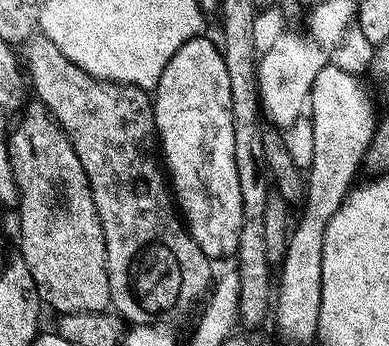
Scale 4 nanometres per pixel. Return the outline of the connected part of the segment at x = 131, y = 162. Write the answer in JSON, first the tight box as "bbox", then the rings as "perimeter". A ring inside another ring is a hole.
{"bbox":[26,37,203,325],"perimeter":[[[36,37],[27,44],[28,47],[28,63],[26,59],[26,71],[30,78],[30,85],[36,89],[37,95],[35,95],[39,102],[43,103],[47,107],[49,113],[51,113],[56,122],[59,123],[61,129],[68,134],[68,140],[74,145],[74,151],[78,153],[78,159],[82,161],[82,169],[86,169],[86,177],[90,181],[92,186],[92,196],[94,197],[94,205],[98,209],[98,217],[100,218],[100,224],[104,230],[104,240],[106,241],[106,253],[108,254],[108,280],[110,281],[110,293],[112,294],[111,306],[115,308],[117,312],[129,324],[134,325],[134,317],[136,317],[136,307],[126,307],[126,305],[132,305],[128,303],[124,297],[124,293],[128,293],[128,287],[126,287],[126,279],[130,279],[130,263],[132,263],[132,257],[190,257],[190,259],[200,259],[200,254],[203,249],[197,245],[197,243],[190,243],[189,237],[192,236],[188,232],[185,220],[178,214],[177,204],[174,202],[173,192],[170,190],[169,184],[166,182],[166,171],[162,166],[161,156],[158,154],[158,136],[156,134],[156,108],[154,106],[154,99],[149,92],[143,91],[141,87],[135,87],[129,83],[111,83],[105,79],[95,79],[90,73],[86,73],[78,65],[74,65],[70,61],[70,57],[66,57],[66,53],[62,53],[62,49],[58,49],[58,45],[54,45],[54,41],[45,39],[43,37]]]}

